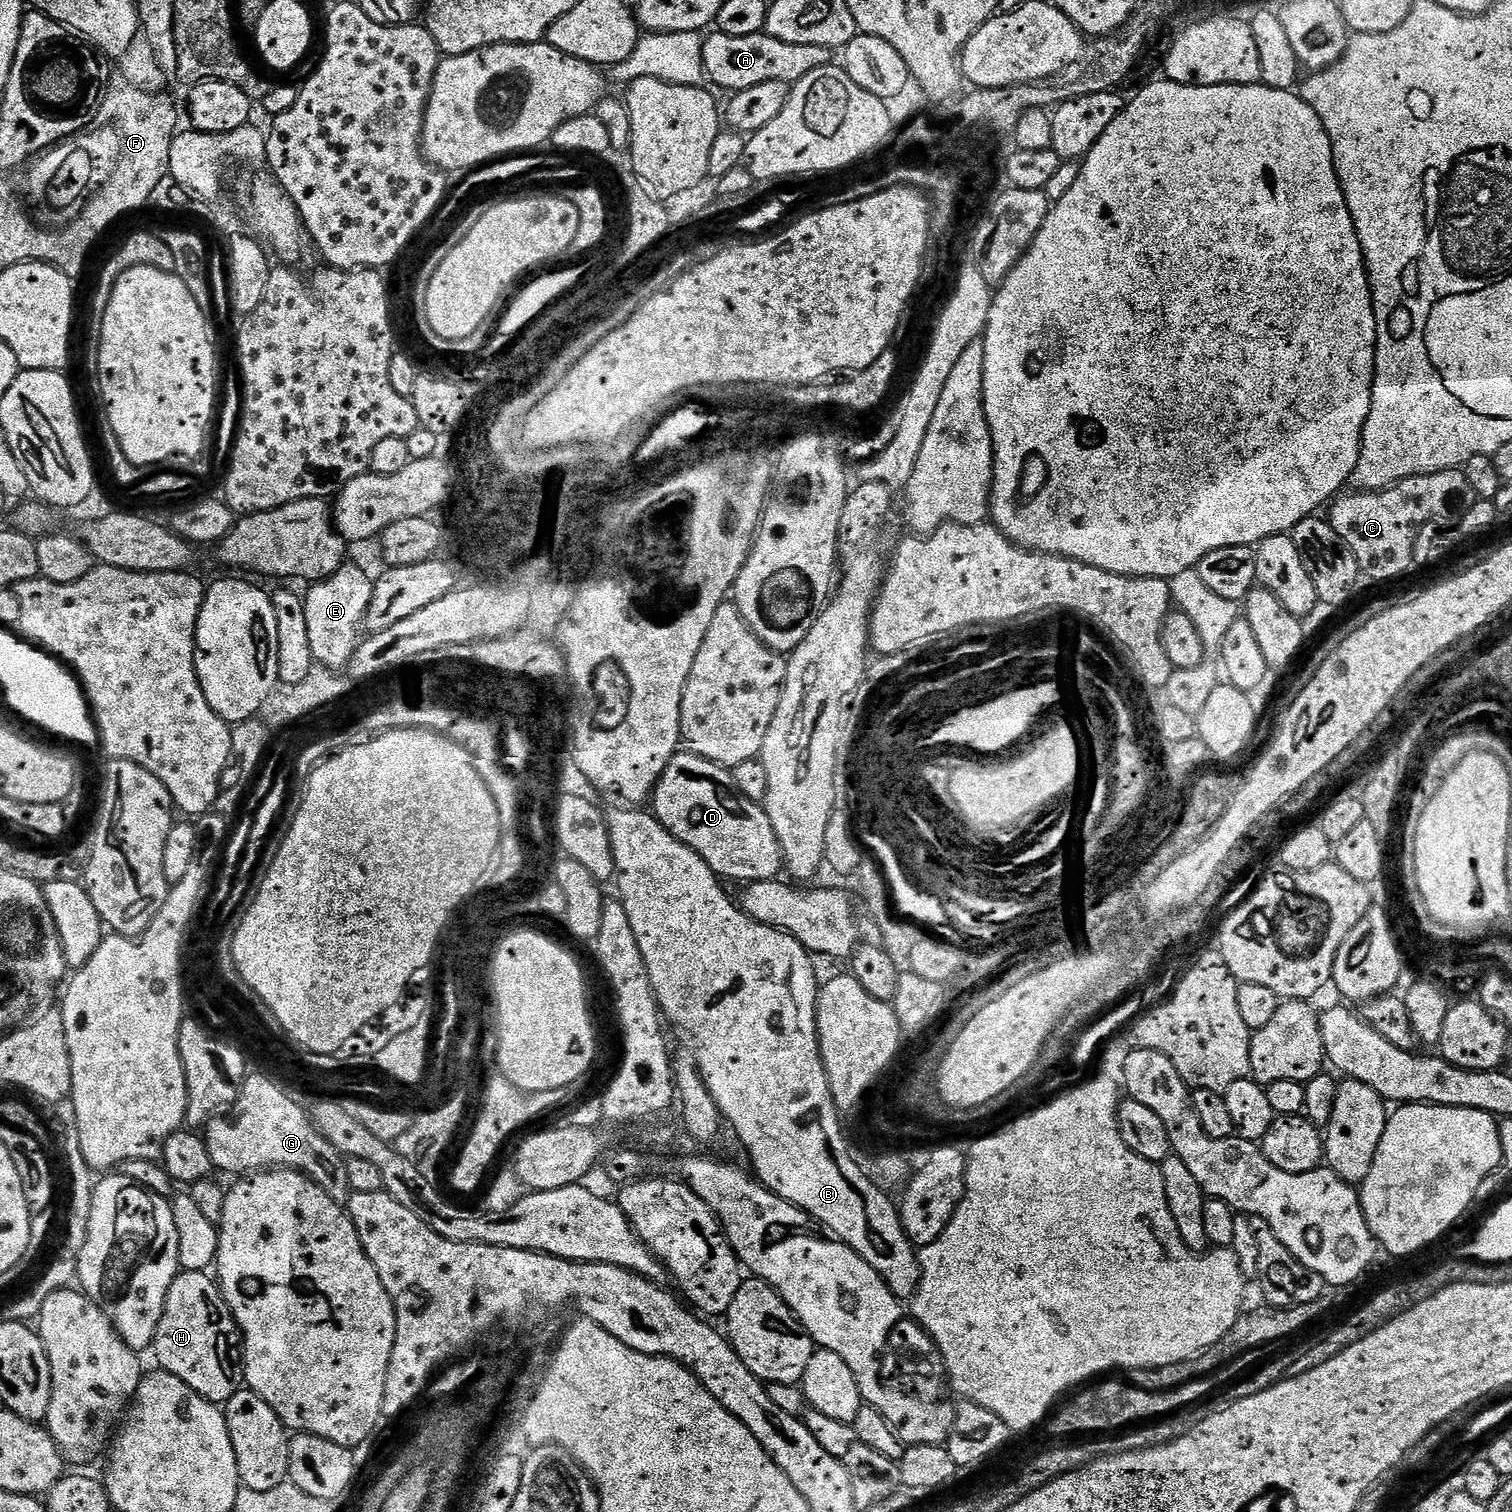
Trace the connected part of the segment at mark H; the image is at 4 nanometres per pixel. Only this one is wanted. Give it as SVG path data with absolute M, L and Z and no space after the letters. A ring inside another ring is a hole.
M185 1272L174 1278L170 1290L166 1294L166 1302L162 1310L162 1318L158 1322L154 1353L161 1369L186 1382L190 1390L194 1390L203 1400L211 1404L223 1406L227 1404L235 1392L241 1391L244 1384L242 1368L242 1337L228 1303L220 1292L219 1283L208 1272Z

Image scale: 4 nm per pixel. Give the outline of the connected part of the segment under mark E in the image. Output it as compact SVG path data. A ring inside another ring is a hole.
M346 562L334 575L315 581L304 596L306 626L310 630L310 650L317 665L347 669L351 656L362 640L361 628L370 606L374 580L356 564Z

